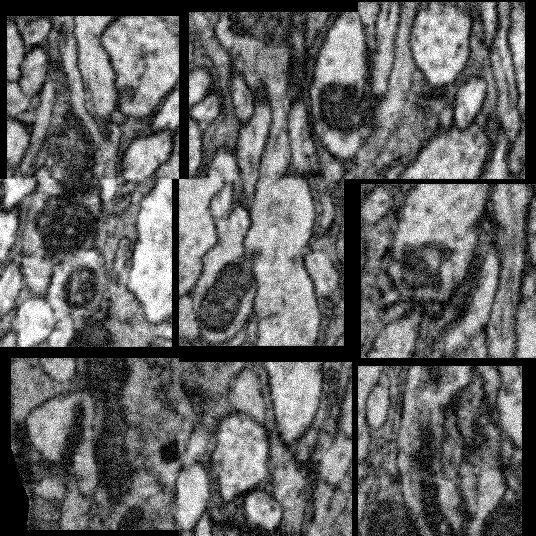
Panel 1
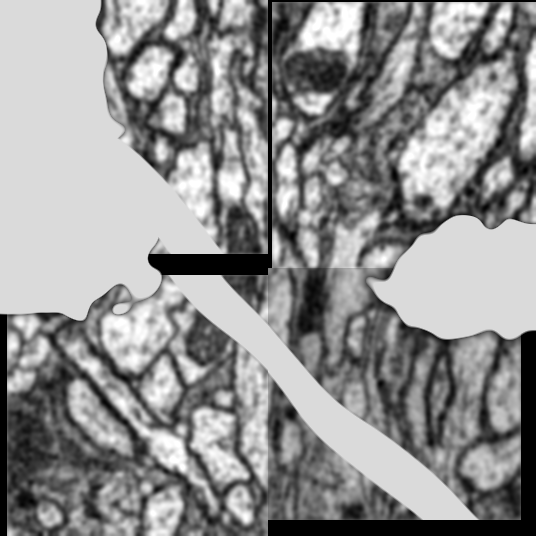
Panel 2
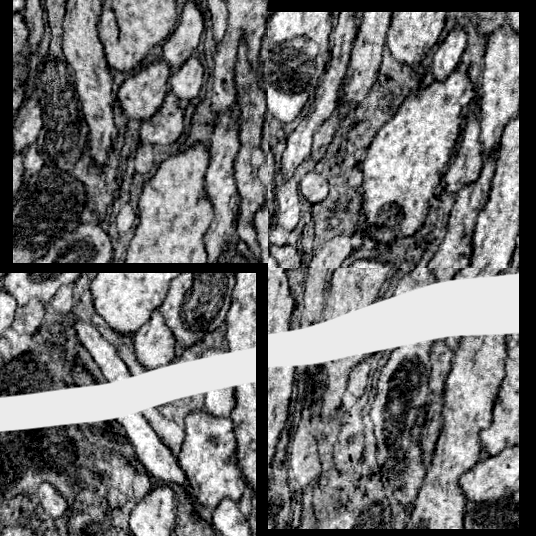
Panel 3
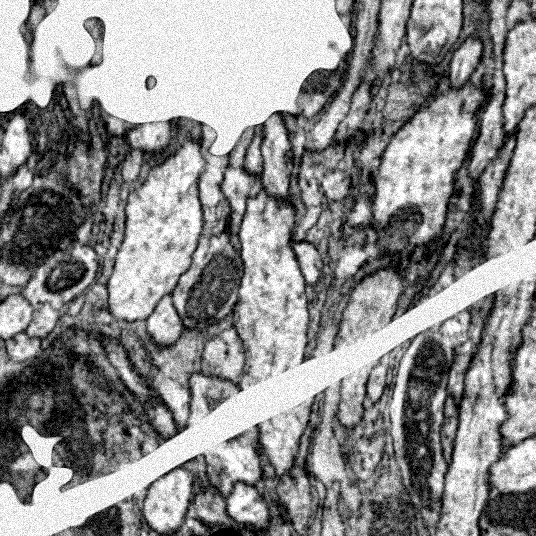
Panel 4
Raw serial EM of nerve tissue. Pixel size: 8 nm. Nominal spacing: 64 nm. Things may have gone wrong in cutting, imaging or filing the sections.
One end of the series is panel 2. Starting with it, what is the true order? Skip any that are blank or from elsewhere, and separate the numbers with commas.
2, 3, 4, 1

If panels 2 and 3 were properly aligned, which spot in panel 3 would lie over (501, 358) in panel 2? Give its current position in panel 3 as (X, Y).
(496, 403)

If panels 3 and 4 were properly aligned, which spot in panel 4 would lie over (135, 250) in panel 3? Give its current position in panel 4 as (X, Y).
(121, 262)

